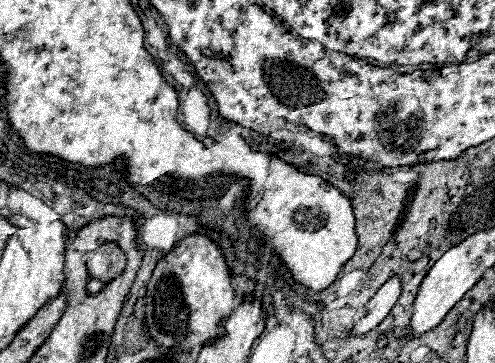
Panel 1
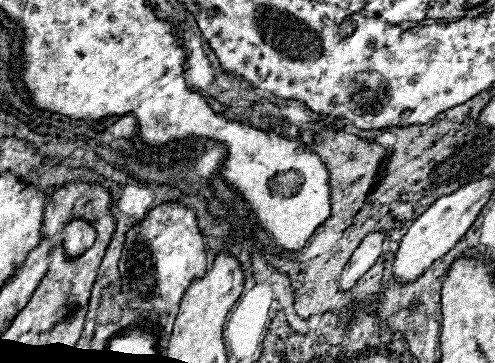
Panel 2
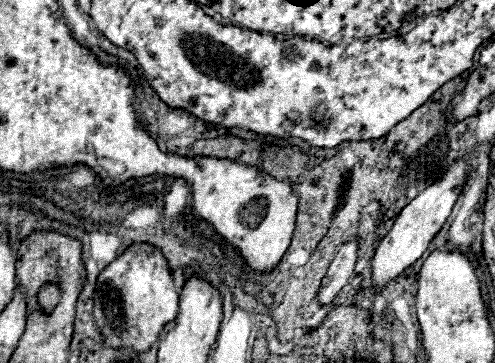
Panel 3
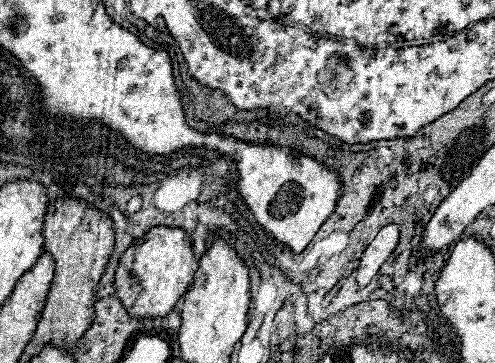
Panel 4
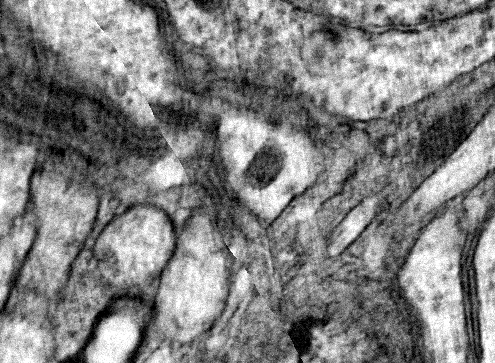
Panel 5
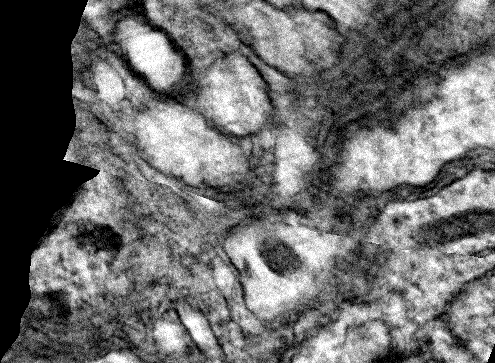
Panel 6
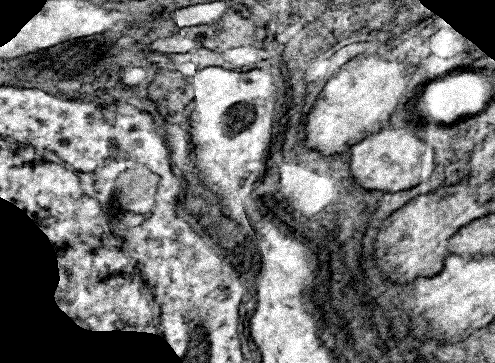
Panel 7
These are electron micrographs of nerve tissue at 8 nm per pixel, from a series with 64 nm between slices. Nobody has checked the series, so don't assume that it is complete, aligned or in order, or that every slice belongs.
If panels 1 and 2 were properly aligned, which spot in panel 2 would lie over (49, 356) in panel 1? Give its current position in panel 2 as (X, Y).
(23, 332)

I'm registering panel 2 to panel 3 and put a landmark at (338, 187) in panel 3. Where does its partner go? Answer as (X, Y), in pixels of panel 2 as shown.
(379, 165)

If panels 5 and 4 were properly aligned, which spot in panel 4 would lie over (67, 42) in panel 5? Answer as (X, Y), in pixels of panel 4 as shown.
(69, 68)

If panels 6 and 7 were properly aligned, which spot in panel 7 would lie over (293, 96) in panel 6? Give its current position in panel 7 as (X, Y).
(372, 211)

